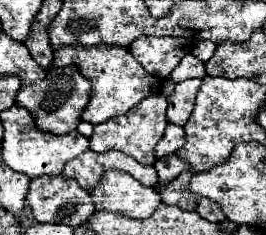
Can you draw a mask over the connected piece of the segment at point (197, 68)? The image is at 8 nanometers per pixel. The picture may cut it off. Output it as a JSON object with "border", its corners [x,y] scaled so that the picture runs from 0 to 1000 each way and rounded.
{"border":[[[699,230],[639,332],[654,349],[677,349],[699,332],[767,332],[767,323],[774,323],[767,264],[752,264],[729,230]]]}

